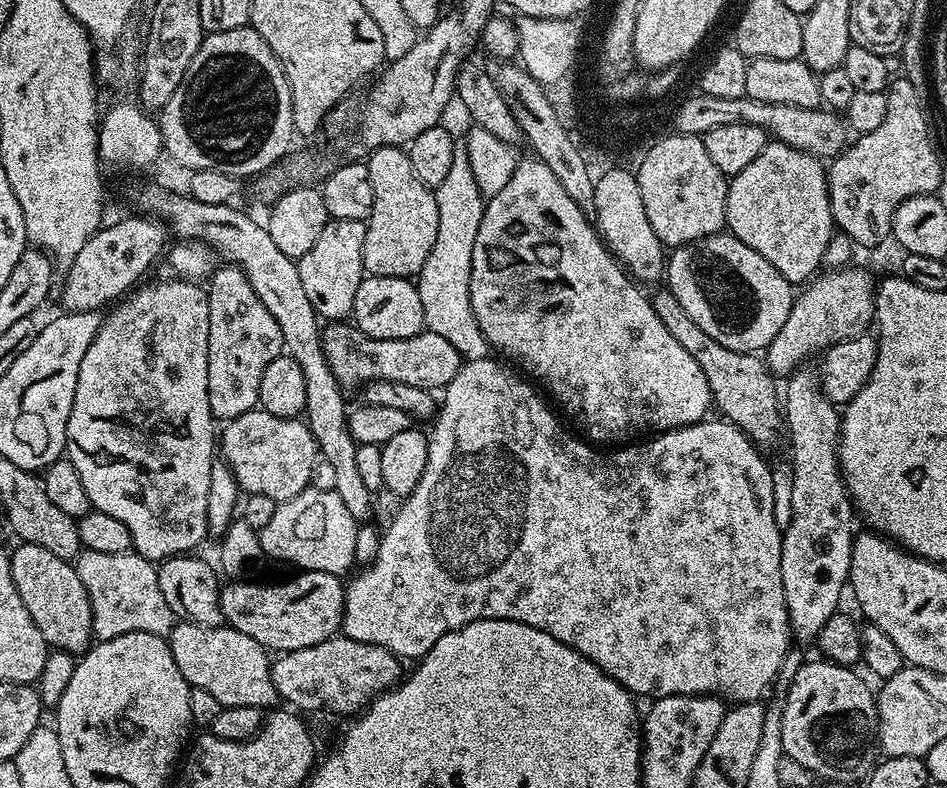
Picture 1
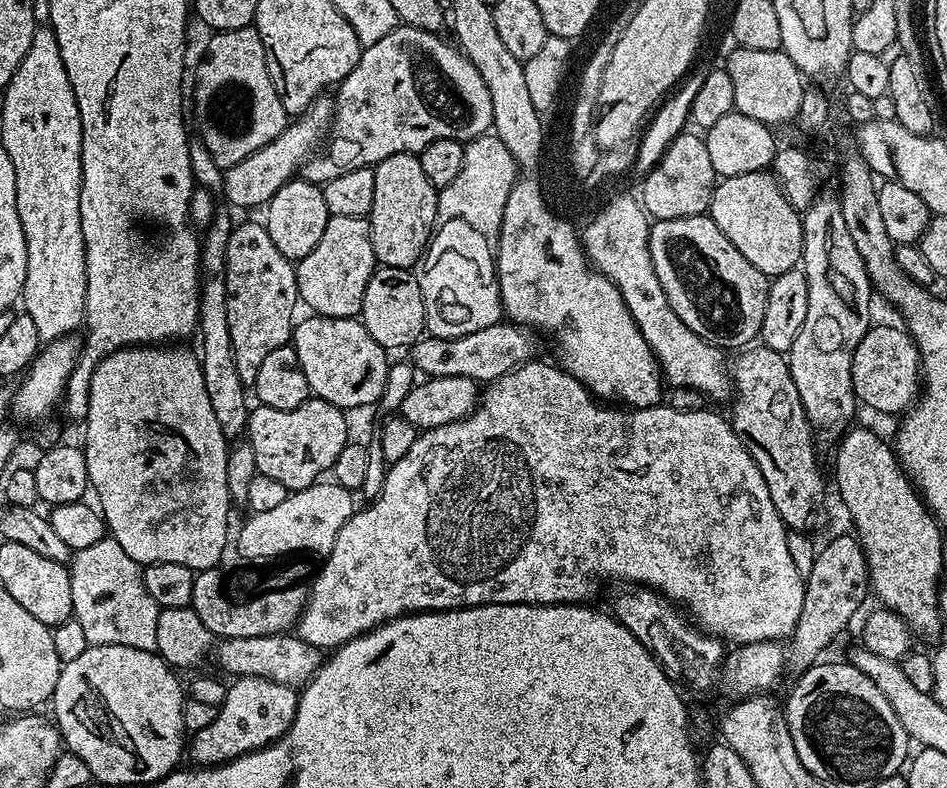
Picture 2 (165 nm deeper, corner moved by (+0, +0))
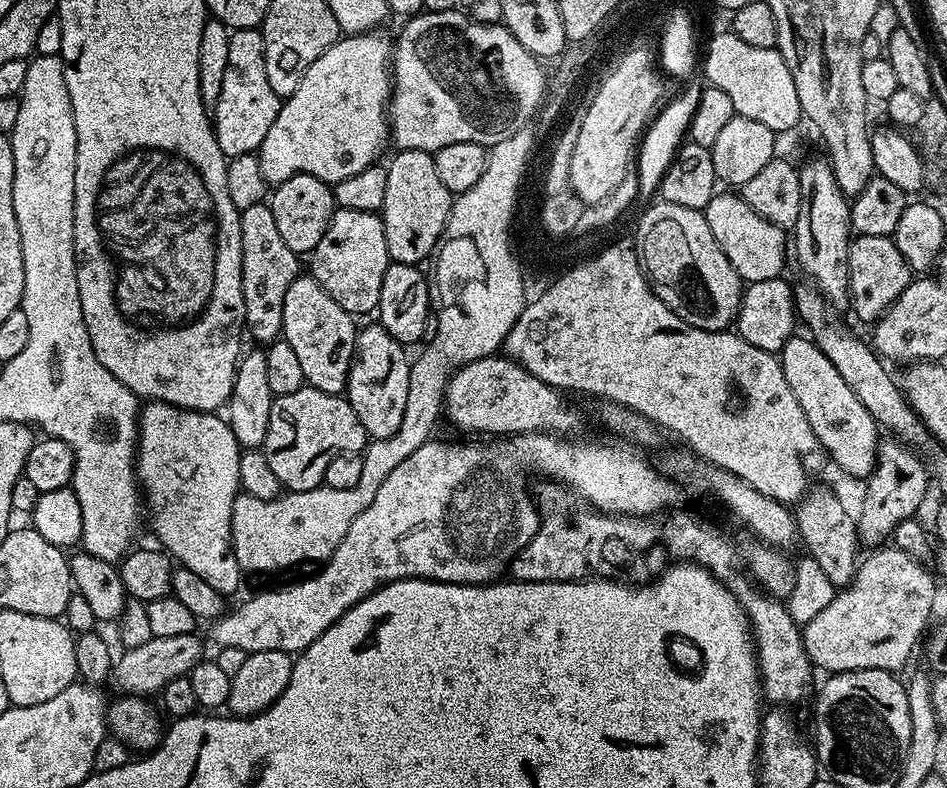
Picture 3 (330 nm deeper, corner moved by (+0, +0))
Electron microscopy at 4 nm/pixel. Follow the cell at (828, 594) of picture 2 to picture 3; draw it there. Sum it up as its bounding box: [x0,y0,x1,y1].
[855,439,930,546]

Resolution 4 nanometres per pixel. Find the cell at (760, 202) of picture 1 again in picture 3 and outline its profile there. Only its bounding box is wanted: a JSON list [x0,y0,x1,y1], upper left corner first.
[702,192,785,284]

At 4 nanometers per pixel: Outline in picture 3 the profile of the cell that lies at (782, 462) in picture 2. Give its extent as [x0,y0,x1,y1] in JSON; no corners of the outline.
[794,486,858,590]

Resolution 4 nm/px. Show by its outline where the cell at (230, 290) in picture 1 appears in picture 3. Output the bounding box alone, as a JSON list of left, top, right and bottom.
[240,203,301,346]

